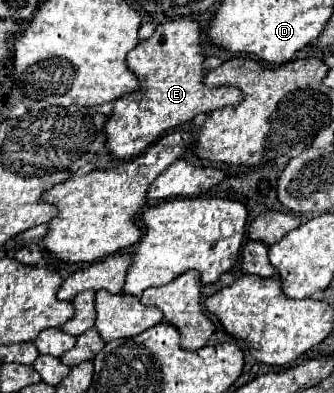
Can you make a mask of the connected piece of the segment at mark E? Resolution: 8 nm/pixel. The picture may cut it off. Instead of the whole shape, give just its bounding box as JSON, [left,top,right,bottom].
[105,18,243,160]

